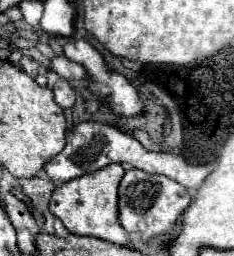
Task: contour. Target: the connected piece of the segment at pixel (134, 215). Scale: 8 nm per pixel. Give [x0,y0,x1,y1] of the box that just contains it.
[119,169,191,239]

